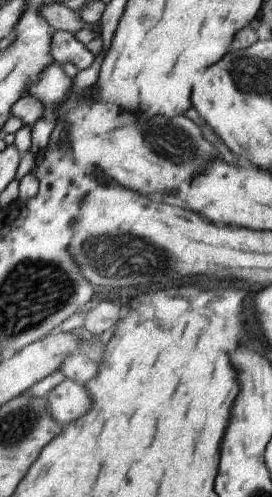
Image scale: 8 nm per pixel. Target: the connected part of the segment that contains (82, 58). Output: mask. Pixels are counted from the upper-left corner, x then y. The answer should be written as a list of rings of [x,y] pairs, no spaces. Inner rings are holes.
[[[65,30],[55,32],[51,47],[51,55],[58,64],[71,63],[78,71],[92,68],[98,61],[98,57],[94,57],[94,53],[84,43]]]

